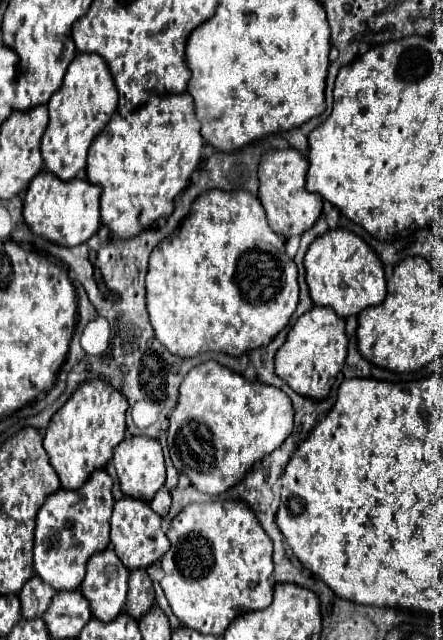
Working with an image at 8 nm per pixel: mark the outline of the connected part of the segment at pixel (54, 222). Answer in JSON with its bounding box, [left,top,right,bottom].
[24,171,102,245]

